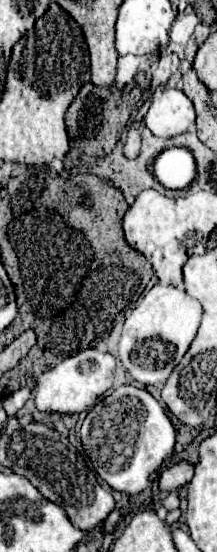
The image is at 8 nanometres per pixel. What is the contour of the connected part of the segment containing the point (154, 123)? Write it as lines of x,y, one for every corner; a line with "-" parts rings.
180,71
172,76
172,81
164,86
162,94
152,100
150,110
144,116
146,128
160,138
172,138
184,134
194,124
194,106
188,96
173,83
179,83

